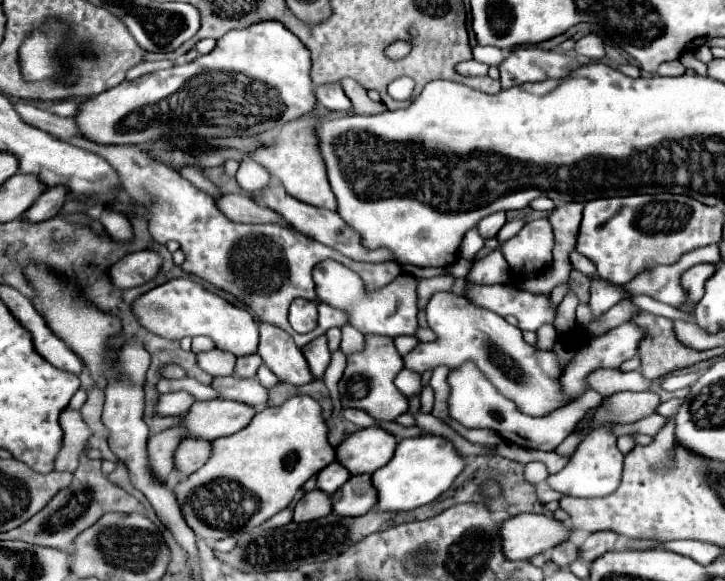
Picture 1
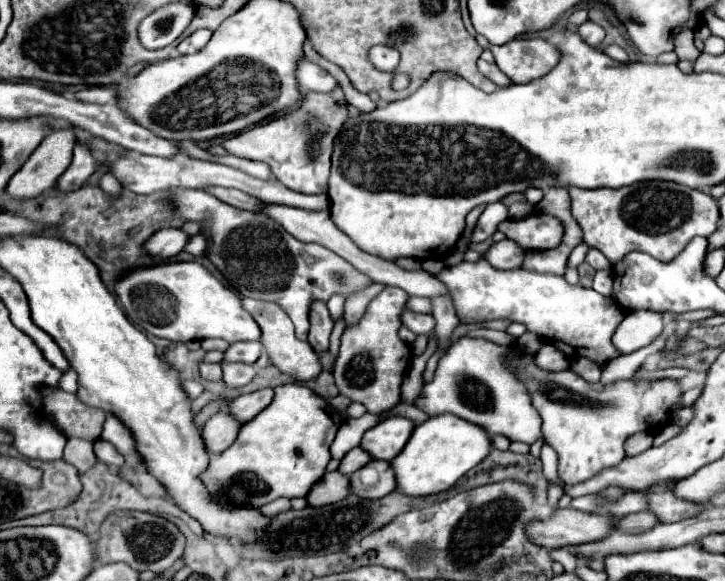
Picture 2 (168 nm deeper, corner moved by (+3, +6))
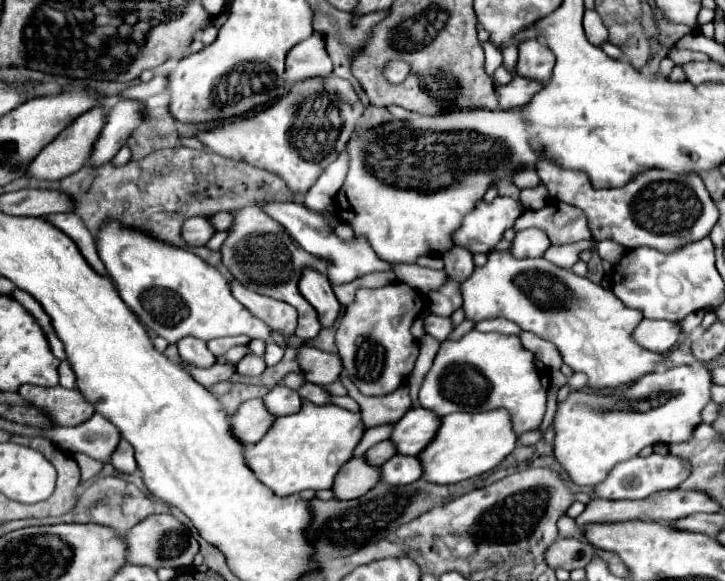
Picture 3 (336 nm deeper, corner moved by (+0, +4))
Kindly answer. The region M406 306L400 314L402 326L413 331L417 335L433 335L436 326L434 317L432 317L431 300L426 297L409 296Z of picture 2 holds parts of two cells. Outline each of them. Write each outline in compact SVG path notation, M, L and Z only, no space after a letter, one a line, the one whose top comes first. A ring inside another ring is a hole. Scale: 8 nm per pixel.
M409 296L406 302L406 307L415 313L420 313L422 315L432 314L432 301L426 297Z
M404 307L402 310L402 314L400 314L400 322L402 322L402 326L406 326L406 328L413 331L413 333L417 335L433 335L433 330L436 326L434 317L432 315L422 315L420 313L415 313L411 311L408 307Z

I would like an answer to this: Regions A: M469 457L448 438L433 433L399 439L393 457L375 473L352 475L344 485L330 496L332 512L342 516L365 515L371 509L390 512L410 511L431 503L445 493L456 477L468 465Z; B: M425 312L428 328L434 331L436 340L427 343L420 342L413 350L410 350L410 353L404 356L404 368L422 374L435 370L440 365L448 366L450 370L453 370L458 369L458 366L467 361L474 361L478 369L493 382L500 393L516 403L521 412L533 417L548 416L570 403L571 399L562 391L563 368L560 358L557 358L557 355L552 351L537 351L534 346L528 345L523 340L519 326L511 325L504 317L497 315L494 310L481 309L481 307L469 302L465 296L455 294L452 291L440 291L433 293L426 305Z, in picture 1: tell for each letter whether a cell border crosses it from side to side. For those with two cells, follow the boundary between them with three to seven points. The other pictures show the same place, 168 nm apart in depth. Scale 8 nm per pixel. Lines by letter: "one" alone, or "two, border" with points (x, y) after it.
A: two, border (372, 474), (371, 482), (377, 494), (376, 507)
B: one

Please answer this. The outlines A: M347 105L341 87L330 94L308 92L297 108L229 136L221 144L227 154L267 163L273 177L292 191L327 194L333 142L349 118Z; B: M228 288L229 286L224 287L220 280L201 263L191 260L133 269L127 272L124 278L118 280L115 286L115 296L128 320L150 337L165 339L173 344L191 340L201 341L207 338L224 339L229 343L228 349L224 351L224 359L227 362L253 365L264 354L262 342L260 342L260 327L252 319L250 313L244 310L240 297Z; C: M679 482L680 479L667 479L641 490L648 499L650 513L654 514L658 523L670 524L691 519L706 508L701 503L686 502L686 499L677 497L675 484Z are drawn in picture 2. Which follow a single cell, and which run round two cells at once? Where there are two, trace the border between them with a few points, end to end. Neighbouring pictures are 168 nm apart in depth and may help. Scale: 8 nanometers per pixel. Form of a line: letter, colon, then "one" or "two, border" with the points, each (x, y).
A: one
B: two, border (259, 340), (242, 340), (229, 344)
C: one

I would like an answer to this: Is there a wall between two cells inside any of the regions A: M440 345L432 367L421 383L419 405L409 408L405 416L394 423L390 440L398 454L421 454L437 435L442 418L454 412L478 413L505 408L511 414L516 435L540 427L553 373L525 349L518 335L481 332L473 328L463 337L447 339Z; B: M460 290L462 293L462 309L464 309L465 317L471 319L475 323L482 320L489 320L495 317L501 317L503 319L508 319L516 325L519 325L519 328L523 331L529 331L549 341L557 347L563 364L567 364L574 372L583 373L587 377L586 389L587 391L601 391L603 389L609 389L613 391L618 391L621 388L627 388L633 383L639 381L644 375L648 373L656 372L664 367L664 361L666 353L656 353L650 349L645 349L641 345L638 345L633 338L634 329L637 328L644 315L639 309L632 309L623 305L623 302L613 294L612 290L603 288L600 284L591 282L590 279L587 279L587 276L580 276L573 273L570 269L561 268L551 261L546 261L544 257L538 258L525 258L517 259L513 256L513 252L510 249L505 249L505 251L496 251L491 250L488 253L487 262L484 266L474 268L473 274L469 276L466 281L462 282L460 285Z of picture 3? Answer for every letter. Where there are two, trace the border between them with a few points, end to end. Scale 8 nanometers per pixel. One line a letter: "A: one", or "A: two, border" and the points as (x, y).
A: two, border (418, 406), (431, 409), (441, 418)
B: one

